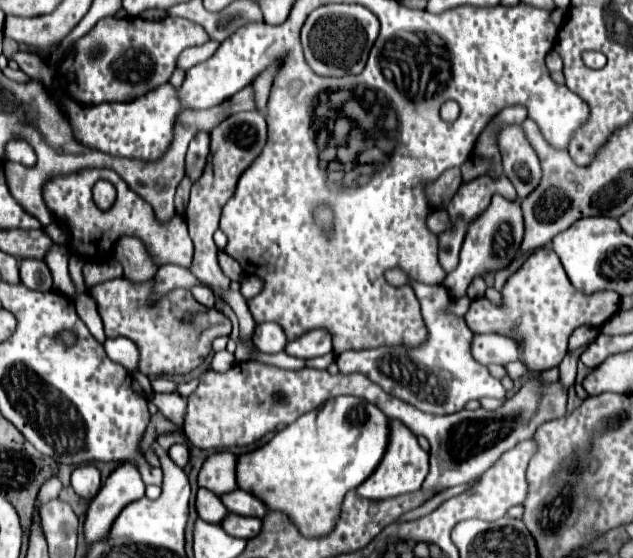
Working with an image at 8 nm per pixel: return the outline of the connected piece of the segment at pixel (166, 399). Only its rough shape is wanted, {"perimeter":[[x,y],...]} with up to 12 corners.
{"perimeter":[[178,393],[152,395],[152,403],[182,425],[186,399]]}

